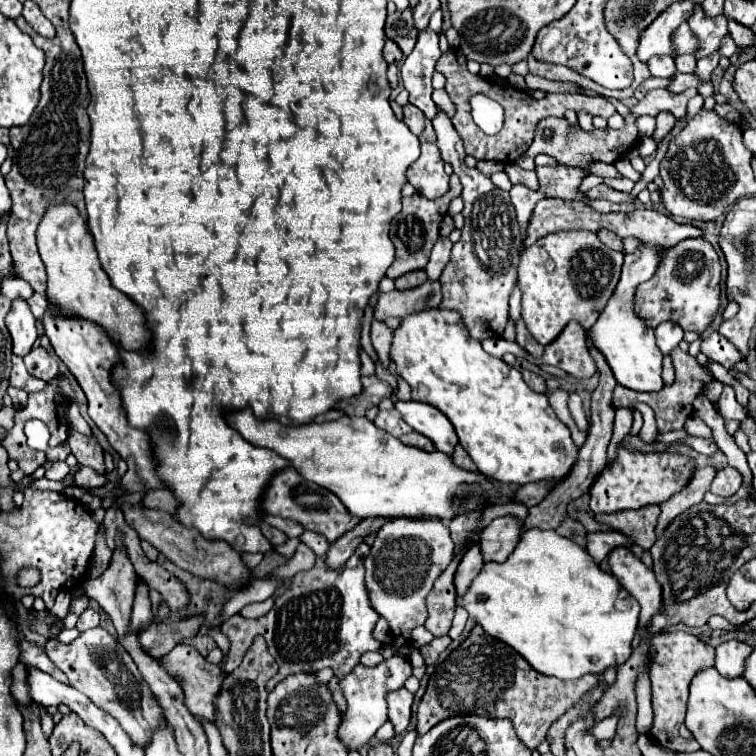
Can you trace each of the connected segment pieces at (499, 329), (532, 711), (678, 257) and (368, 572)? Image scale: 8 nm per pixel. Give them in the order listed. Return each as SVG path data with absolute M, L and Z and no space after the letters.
M439 110L433 120L433 128L437 132L437 146L441 150L443 162L453 166L453 172L459 176L463 186L463 216L465 226L461 230L461 240L453 244L451 260L441 274L443 286L443 302L441 308L456 310L461 316L469 335L477 340L489 336L501 336L509 318L509 294L517 284L517 266L519 254L517 248L521 244L519 226L515 208L509 200L509 192L499 190L483 172L477 168L465 166L465 150L457 130L451 124L451 118Z
M475 626L465 642L461 642L431 674L425 696L417 708L417 734L425 734L437 722L461 716L477 714L487 718L509 718L523 744L535 750L549 730L549 726L563 716L577 700L597 686L593 674L585 674L579 680L563 682L553 676L545 676L529 666L521 654L517 654L505 642L489 638L481 626Z
M693 238L671 246L651 280L643 282L635 290L637 316L651 328L661 322L677 322L683 330L703 334L719 310L719 280L721 264L713 246L703 238Z
M397 518L397 520L387 522L377 532L371 552L365 560L365 586L369 590L369 604L381 618L387 620L387 624L395 636L395 646L409 644L411 630L421 626L427 620L425 598L431 592L437 576L449 566L451 560L453 560L453 540L449 536L449 528L445 526L445 522L441 522L437 518L421 518L421 520Z

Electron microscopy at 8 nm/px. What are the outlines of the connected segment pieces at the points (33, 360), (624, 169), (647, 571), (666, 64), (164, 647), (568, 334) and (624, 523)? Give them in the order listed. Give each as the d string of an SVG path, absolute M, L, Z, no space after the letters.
M41 346L33 348L23 360L25 360L25 366L27 366L29 374L39 378L39 380L51 382L59 374L57 360L45 348L41 348Z
M625 156L618 158L613 163L613 165L617 168L618 172L622 176L629 178L634 183L636 183L639 180L640 174L638 174L638 172L632 168L628 158L626 158Z
M615 548L609 554L609 566L619 584L641 604L639 626L647 628L657 612L663 608L661 584L651 568L647 568L631 550Z
M653 56L649 62L649 70L653 76L659 76L659 78L671 78L677 68L675 68L675 62L671 56Z
M201 614L201 616L193 616L179 622L165 620L161 624L151 624L145 632L139 634L139 642L153 658L163 658L179 642L183 642L185 638L193 638L203 626L203 620L205 618Z
M571 320L559 338L545 348L541 358L536 359L528 354L525 359L536 365L559 366L563 372L575 378L591 378L597 372L595 360L587 350L585 330L575 320Z
M645 506L641 510L625 510L621 514L597 514L595 520L615 532L625 534L627 538L631 538L633 544L641 546L643 550L649 550L657 540L655 526L659 514L659 506Z

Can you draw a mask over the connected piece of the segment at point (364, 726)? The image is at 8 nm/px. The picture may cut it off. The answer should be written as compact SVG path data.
M393 656L389 660L383 660L375 668L365 668L359 664L359 666L355 666L355 670L351 674L347 674L339 682L343 692L345 692L345 698L347 698L347 712L345 712L345 718L339 726L339 736L351 750L359 750L361 746L369 744L371 738L375 736L375 732L379 730L379 726L383 726L387 722L387 700L385 700L385 696L391 690L403 688L403 682L409 676L411 676L411 662L407 658Z

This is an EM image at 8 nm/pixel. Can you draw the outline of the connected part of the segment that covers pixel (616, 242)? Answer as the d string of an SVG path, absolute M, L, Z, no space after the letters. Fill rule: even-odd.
M599 230L599 240L607 246L607 248L611 248L611 250L617 250L617 252L625 252L625 248L623 248L623 240L617 236L617 234L613 234L613 232L609 232L609 230Z

